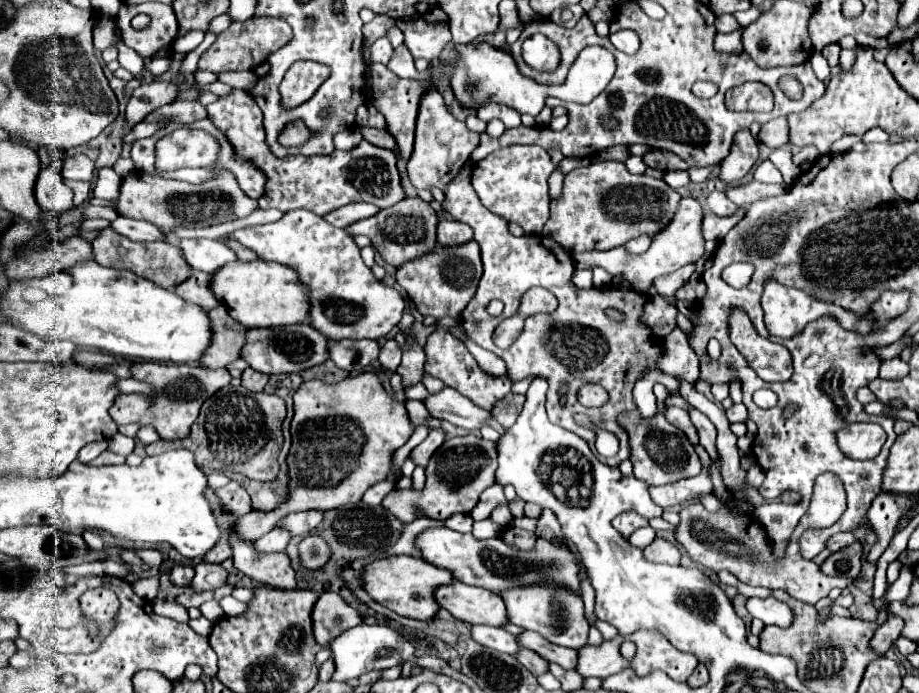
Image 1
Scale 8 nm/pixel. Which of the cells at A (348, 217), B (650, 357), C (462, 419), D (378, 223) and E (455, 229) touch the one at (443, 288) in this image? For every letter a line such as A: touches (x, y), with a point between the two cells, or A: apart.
A: apart
B: touches (481, 274)
C: apart
D: touches (417, 257)
E: touches (453, 244)

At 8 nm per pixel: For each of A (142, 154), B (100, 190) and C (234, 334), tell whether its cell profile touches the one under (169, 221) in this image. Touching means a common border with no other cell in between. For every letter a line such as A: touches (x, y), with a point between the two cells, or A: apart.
A: touches (149, 172)
B: touches (118, 190)
C: apart

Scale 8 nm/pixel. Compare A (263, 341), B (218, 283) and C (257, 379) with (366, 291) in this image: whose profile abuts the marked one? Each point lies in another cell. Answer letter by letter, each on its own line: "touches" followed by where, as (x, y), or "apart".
A: touches (318, 330)
B: touches (297, 279)
C: apart

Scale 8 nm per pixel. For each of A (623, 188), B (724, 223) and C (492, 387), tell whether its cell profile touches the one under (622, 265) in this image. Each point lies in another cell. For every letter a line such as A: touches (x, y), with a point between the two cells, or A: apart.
A: touches (597, 249)
B: touches (701, 228)
C: apart

